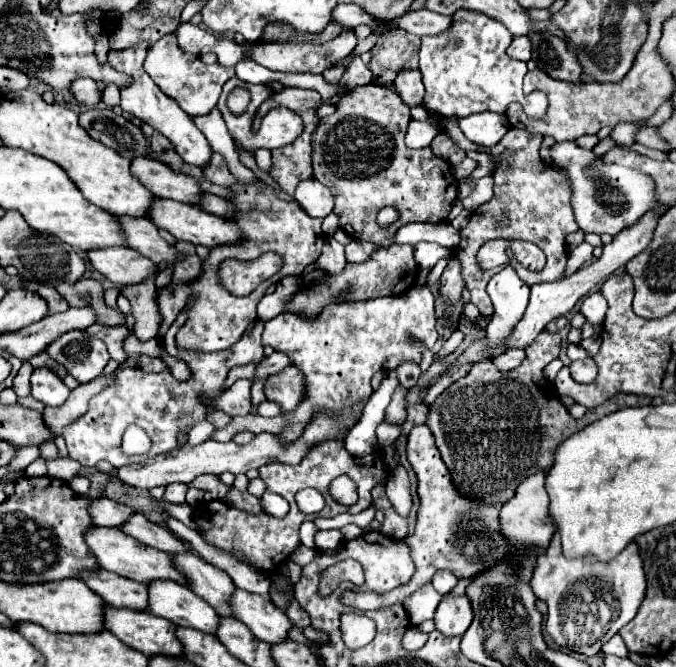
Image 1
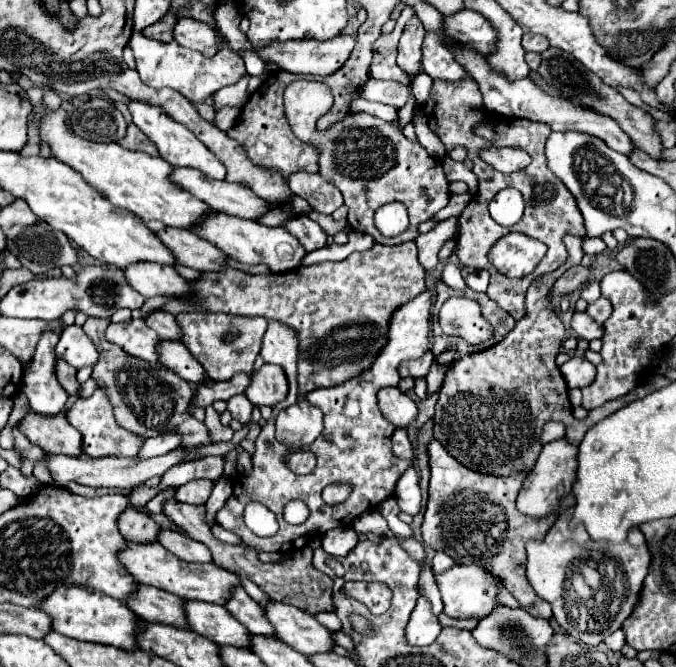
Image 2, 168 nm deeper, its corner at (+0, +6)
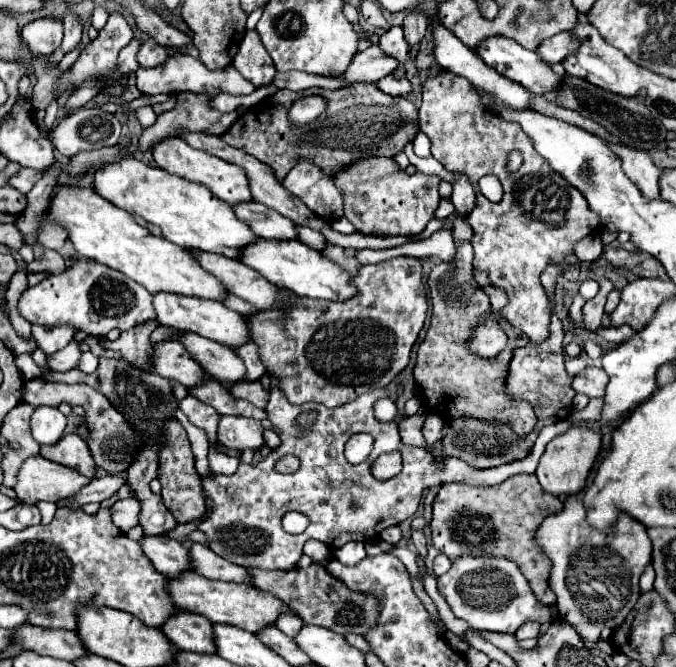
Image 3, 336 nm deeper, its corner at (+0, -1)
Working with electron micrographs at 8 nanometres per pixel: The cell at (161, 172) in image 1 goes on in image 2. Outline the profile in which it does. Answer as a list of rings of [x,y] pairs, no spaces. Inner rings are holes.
[[[175,166],[171,170],[171,182],[183,186],[183,190],[195,194],[199,200],[207,202],[213,210],[255,220],[257,216],[267,212],[267,202],[253,194],[249,188],[239,184],[229,184],[225,180],[207,178],[203,172],[195,168]]]

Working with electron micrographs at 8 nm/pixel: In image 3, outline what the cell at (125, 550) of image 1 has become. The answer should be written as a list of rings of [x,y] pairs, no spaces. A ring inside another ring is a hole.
[[[183,573],[181,579],[169,579],[169,591],[173,603],[177,603],[181,609],[187,609],[191,613],[205,615],[211,623],[225,623],[235,625],[239,629],[245,629],[253,635],[263,631],[263,627],[275,625],[275,621],[281,615],[293,615],[283,601],[273,597],[267,591],[261,591],[257,587],[249,585],[237,585],[237,583],[223,583],[223,581],[211,581],[207,577],[201,577],[197,573]]]

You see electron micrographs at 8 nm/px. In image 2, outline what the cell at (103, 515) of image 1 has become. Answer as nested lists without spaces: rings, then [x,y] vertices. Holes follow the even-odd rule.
[[[127,506],[123,514],[119,514],[119,530],[127,540],[153,542],[157,538],[159,526],[147,514]]]

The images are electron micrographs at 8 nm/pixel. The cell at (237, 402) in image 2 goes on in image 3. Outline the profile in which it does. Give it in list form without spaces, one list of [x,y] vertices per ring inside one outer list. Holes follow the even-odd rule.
[[[221,417],[219,421],[219,443],[235,451],[259,451],[265,445],[261,421],[247,417]]]

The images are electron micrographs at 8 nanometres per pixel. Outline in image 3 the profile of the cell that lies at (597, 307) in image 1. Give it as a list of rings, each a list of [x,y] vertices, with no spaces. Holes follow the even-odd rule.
[[[587,279],[587,281],[581,283],[579,293],[581,293],[585,299],[593,299],[593,297],[599,293],[599,283],[593,281],[593,279]]]

